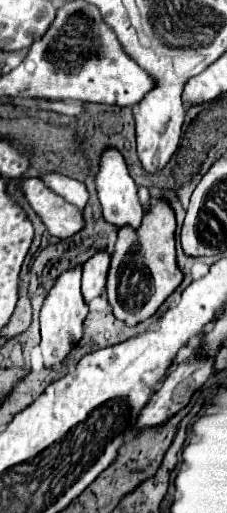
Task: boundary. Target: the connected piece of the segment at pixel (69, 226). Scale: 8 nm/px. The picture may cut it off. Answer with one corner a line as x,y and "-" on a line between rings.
17,178
19,190
23,192
29,206
37,212
47,232
55,238
69,238
81,230
83,216
81,210
65,202
59,194
49,190
39,178

